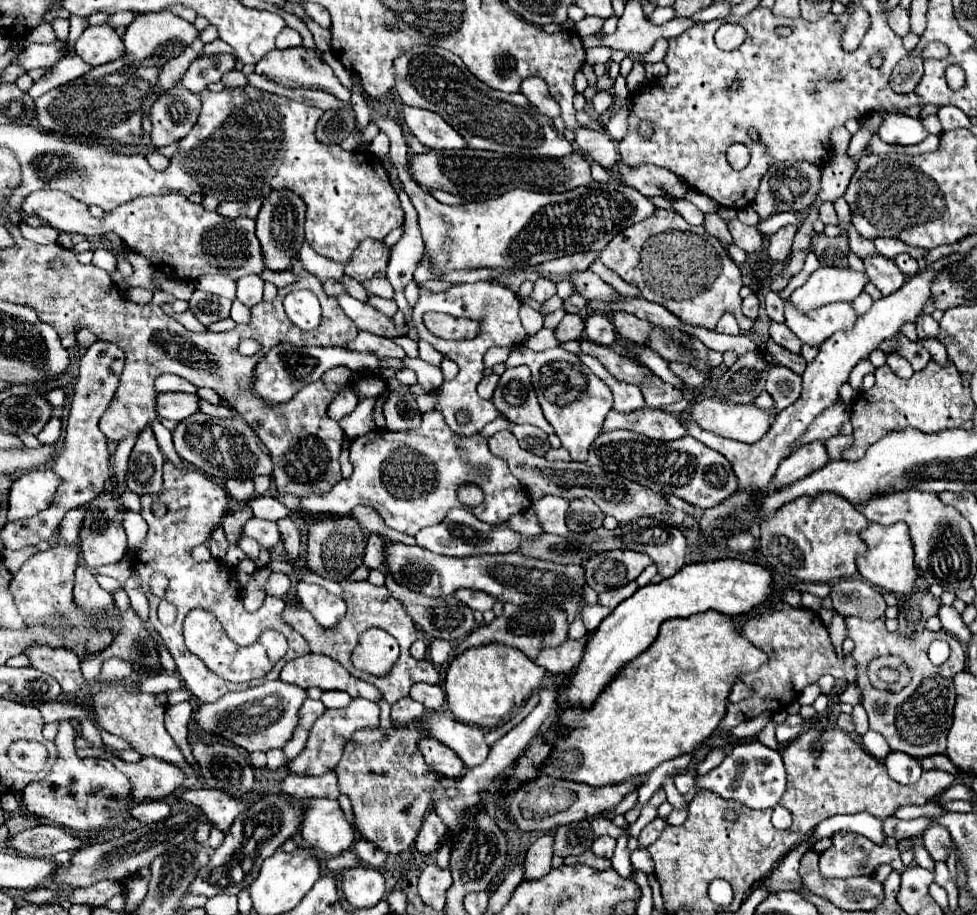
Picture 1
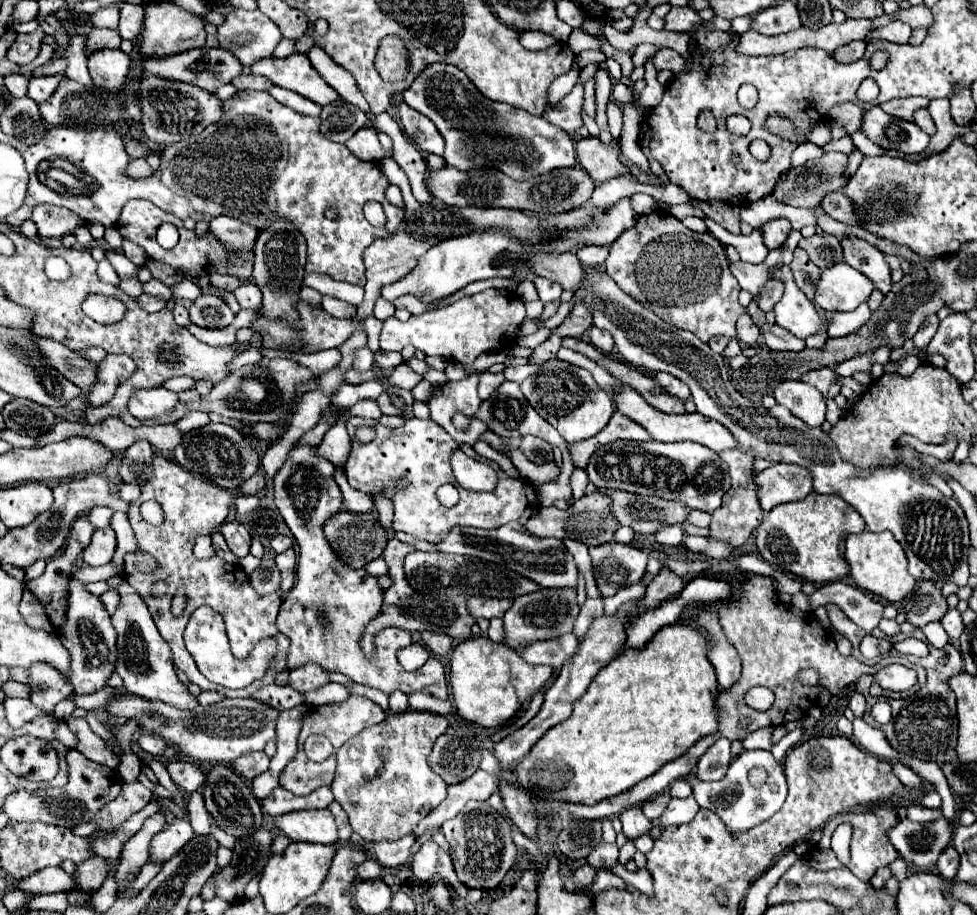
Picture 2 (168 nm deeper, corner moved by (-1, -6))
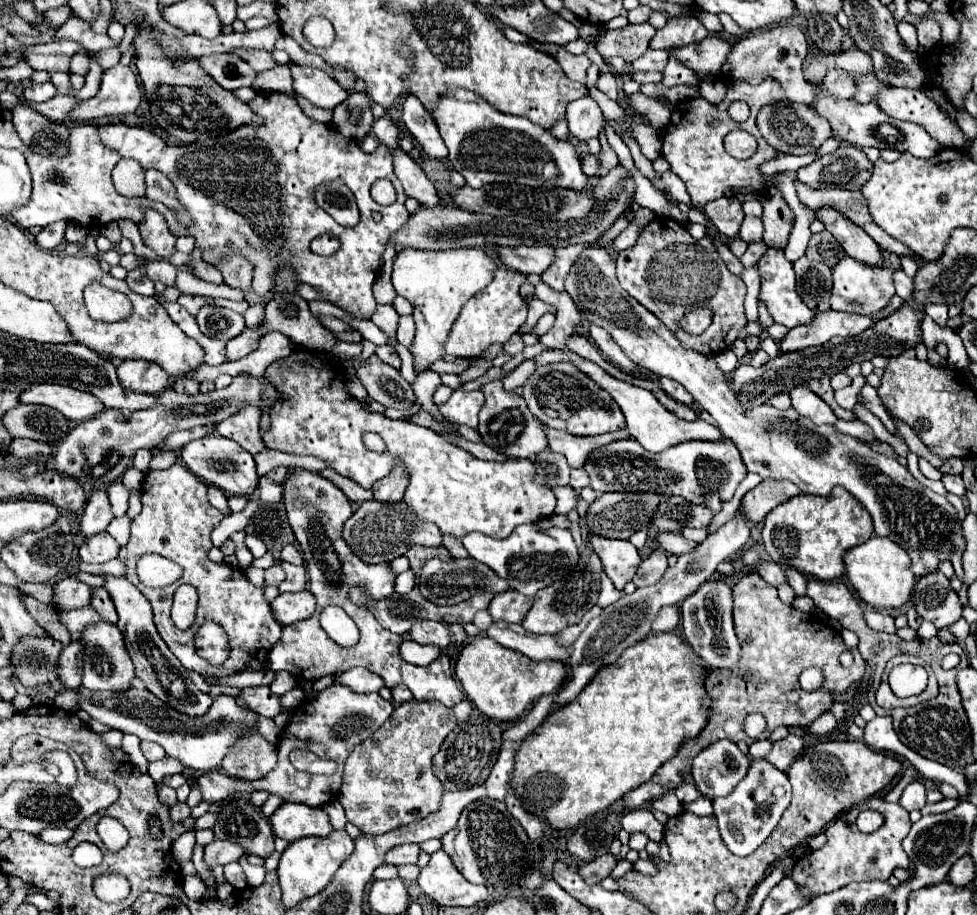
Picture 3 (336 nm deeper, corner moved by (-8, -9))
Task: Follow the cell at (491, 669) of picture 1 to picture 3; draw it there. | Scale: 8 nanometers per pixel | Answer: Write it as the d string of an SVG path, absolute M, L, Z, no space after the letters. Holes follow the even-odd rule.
M476 637L462 647L456 661L456 677L460 679L466 697L476 709L494 721L516 721L542 695L554 693L566 679L564 663L560 661L532 661L518 655L490 637Z

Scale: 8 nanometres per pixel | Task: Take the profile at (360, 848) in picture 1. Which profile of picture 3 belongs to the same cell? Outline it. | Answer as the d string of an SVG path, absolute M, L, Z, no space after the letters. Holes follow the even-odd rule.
M398 845L386 853L386 863L390 865L416 863L418 853L420 853L420 845Z

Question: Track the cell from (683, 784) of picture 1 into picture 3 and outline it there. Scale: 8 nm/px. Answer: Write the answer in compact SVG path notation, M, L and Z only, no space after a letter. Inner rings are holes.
M684 783L684 785L680 785L674 793L676 793L676 797L680 799L680 803L682 803L682 805L692 803L692 801L694 801L694 799L698 799L698 795L700 795L700 793L698 793L698 789L694 787L694 783Z

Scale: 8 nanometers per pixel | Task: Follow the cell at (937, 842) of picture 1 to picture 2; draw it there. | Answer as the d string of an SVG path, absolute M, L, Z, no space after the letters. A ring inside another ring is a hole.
M949 846L949 848L939 856L939 860L937 860L937 870L939 870L939 874L941 874L943 878L947 878L947 880L953 880L953 878L955 878L957 870L959 870L959 854L957 854L957 850L955 850L953 846Z

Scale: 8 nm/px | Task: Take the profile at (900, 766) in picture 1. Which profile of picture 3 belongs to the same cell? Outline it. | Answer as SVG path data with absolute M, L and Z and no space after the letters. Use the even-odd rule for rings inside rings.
M914 779L906 785L900 801L898 801L906 811L914 811L914 809L922 809L926 805L926 787L920 779Z

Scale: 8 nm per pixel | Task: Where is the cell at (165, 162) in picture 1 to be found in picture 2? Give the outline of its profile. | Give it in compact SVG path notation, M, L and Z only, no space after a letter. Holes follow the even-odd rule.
M139 158L139 160L131 160L131 162L127 164L125 174L127 174L129 178L147 178L147 176L153 174L153 170L151 170L151 166L145 162L145 158Z

